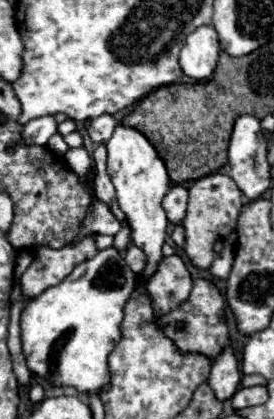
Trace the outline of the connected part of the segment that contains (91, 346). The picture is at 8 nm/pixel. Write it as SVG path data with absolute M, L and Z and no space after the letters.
M113 247L79 263L59 285L27 301L21 313L21 341L31 373L49 379L55 387L73 387L77 393L99 395L109 389L107 357L121 339L123 307L133 293L137 275Z

